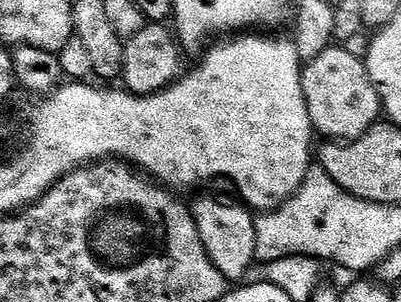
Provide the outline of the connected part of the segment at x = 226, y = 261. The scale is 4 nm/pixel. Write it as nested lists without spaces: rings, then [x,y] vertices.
[[[205,194],[191,202],[193,219],[199,228],[199,240],[203,240],[207,256],[211,256],[211,262],[215,264],[215,268],[219,268],[229,284],[248,279],[245,277],[248,276],[249,269],[258,261],[254,211],[236,197],[233,198],[216,198],[213,194]]]

